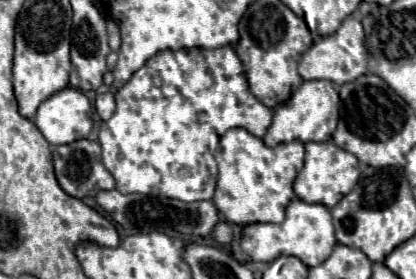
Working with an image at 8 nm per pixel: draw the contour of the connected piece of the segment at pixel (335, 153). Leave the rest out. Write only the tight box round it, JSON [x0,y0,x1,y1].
[294,139,360,209]

